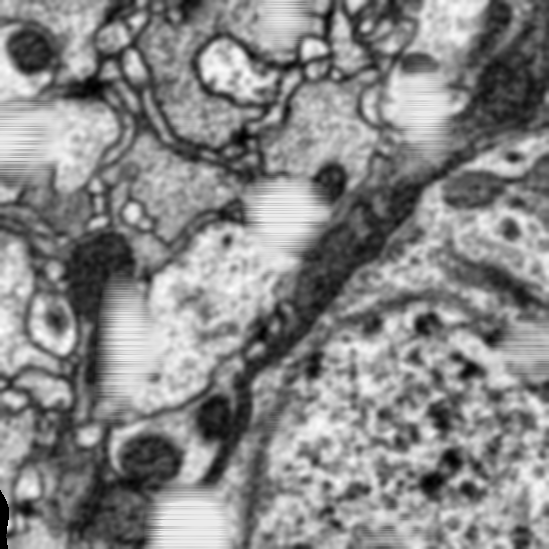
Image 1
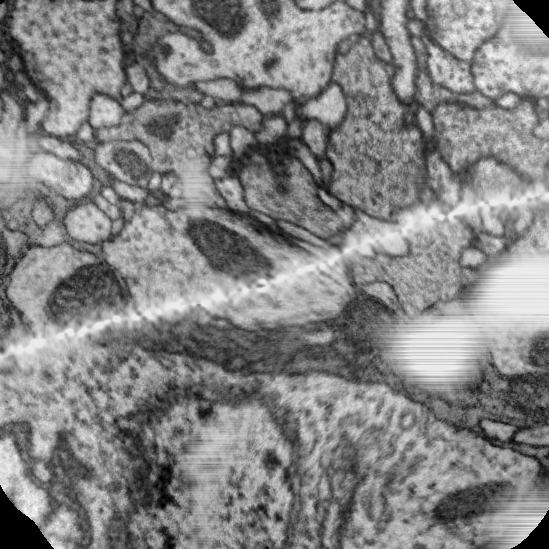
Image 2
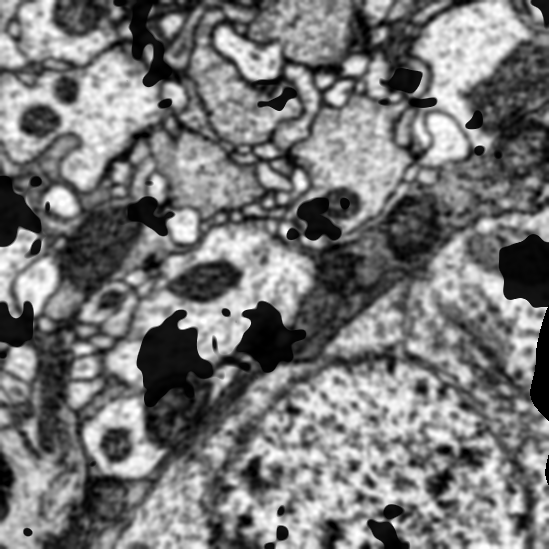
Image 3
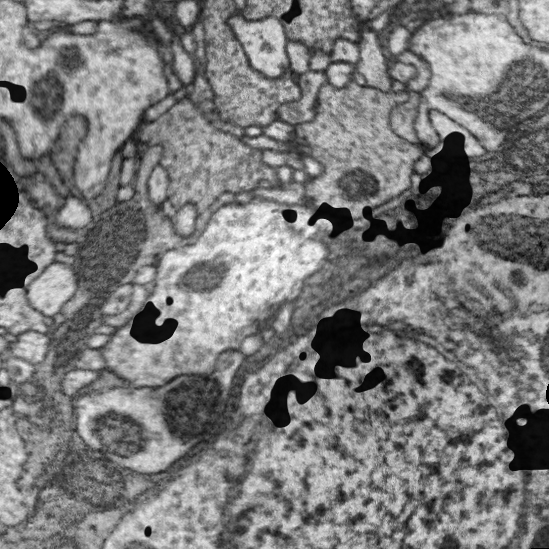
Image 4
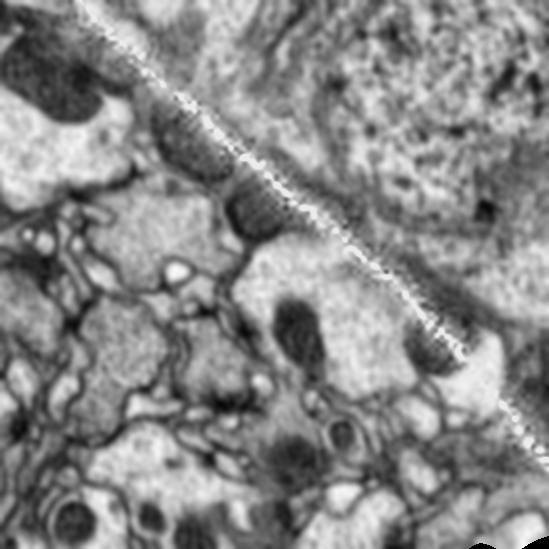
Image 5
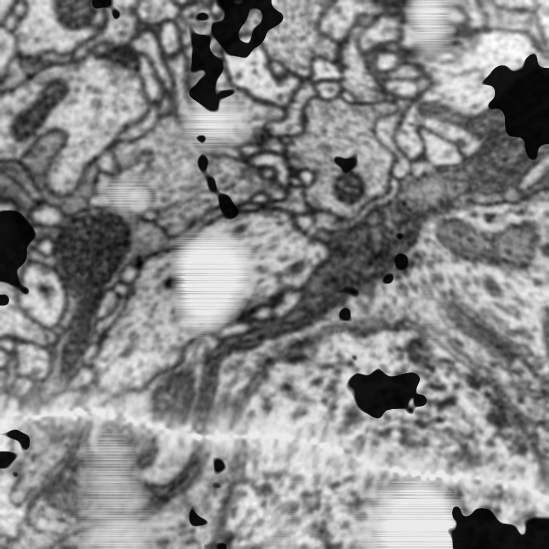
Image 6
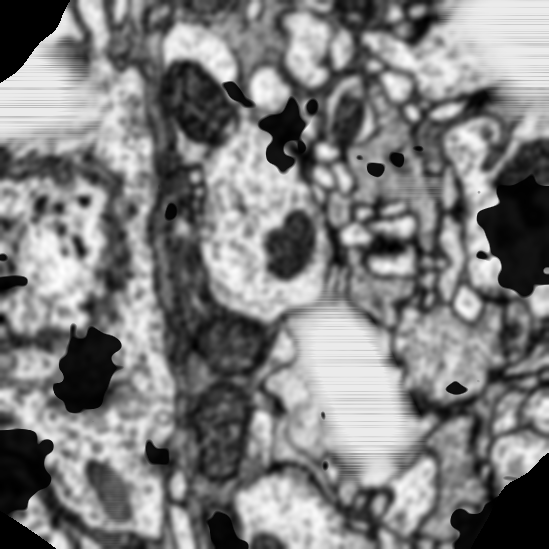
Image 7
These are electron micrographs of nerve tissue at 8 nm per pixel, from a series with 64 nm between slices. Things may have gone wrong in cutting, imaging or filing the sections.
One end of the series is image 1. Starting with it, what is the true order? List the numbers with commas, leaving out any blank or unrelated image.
1, 6, 4, 3, 5, 2, 7

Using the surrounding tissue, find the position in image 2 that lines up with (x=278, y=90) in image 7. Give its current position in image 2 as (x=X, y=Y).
(x=93, y=217)

